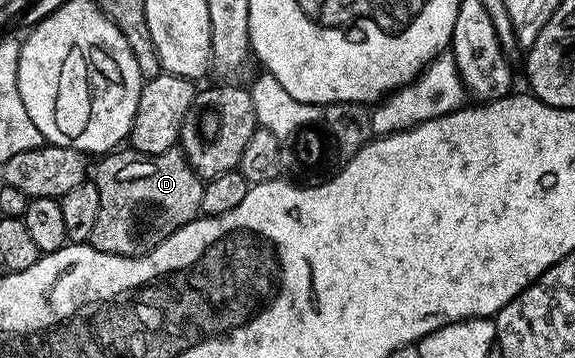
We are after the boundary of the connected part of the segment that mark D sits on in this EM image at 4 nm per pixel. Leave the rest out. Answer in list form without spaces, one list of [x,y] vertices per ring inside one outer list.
[[[175,146],[169,148],[164,154],[156,154],[149,156],[143,152],[135,152],[133,150],[115,150],[113,152],[105,153],[101,157],[102,160],[98,164],[98,169],[93,169],[92,179],[96,190],[100,190],[100,214],[96,214],[96,226],[92,226],[92,234],[89,238],[89,244],[96,250],[100,250],[104,254],[116,254],[117,256],[142,256],[146,252],[151,252],[156,246],[160,246],[160,242],[164,242],[164,238],[168,238],[172,234],[176,234],[176,230],[180,230],[188,222],[197,220],[200,215],[200,194],[202,193],[202,185],[204,183],[202,177],[194,172],[194,167],[190,165],[186,155],[183,154],[181,147]]]

